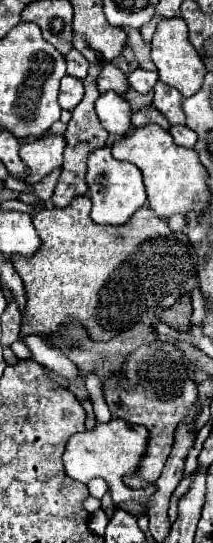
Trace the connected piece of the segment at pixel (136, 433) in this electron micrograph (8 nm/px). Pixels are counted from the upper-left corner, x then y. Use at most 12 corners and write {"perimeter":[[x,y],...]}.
{"perimeter":[[122,418],[70,436],[64,470],[88,484],[104,478],[116,504],[148,502],[156,486],[130,490],[148,444]]}

